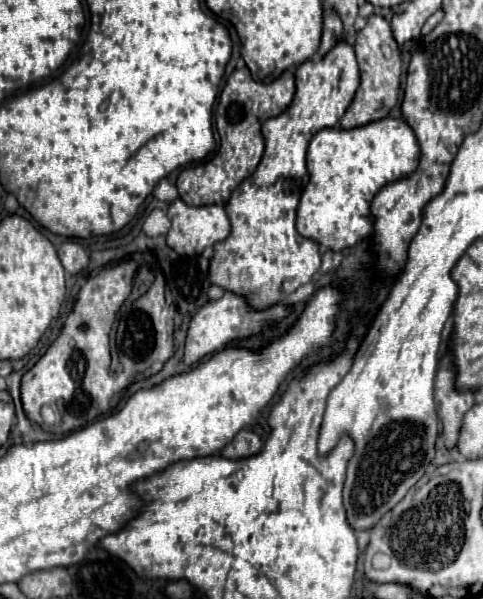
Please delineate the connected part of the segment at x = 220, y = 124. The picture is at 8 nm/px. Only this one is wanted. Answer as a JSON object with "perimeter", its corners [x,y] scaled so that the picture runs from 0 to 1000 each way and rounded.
{"perimeter":[[[489,115],[451,165],[447,175],[447,215],[455,225],[451,259],[435,267],[402,274],[398,282],[381,282],[369,292],[369,319],[373,332],[385,342],[468,342],[480,319],[526,289],[538,262],[547,255],[547,229],[542,229],[542,192],[580,192],[609,162],[609,122],[588,119],[563,139],[534,139],[522,132],[513,115]]]}

